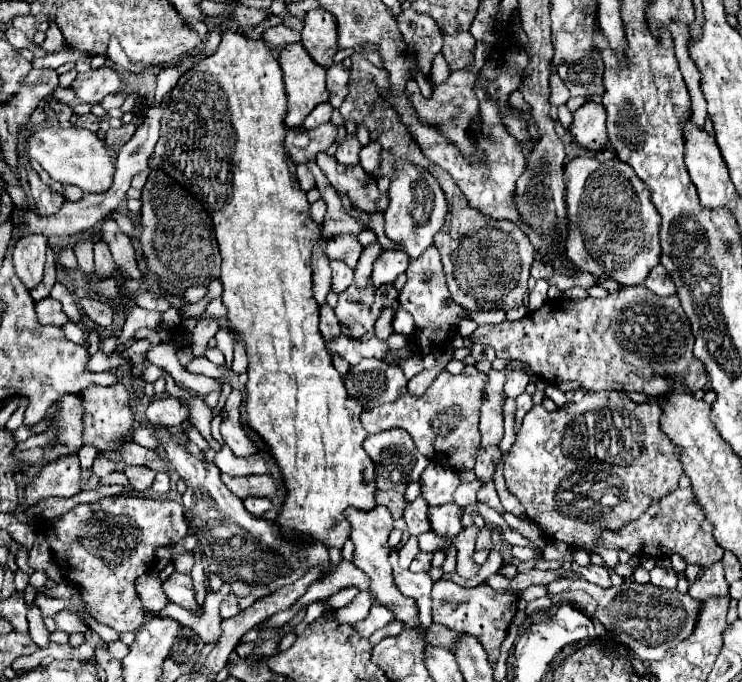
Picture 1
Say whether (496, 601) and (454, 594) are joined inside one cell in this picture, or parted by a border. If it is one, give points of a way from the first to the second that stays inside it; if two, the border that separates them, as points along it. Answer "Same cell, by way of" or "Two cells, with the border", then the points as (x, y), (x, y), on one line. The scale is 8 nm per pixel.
Same cell, by way of (476, 596)

